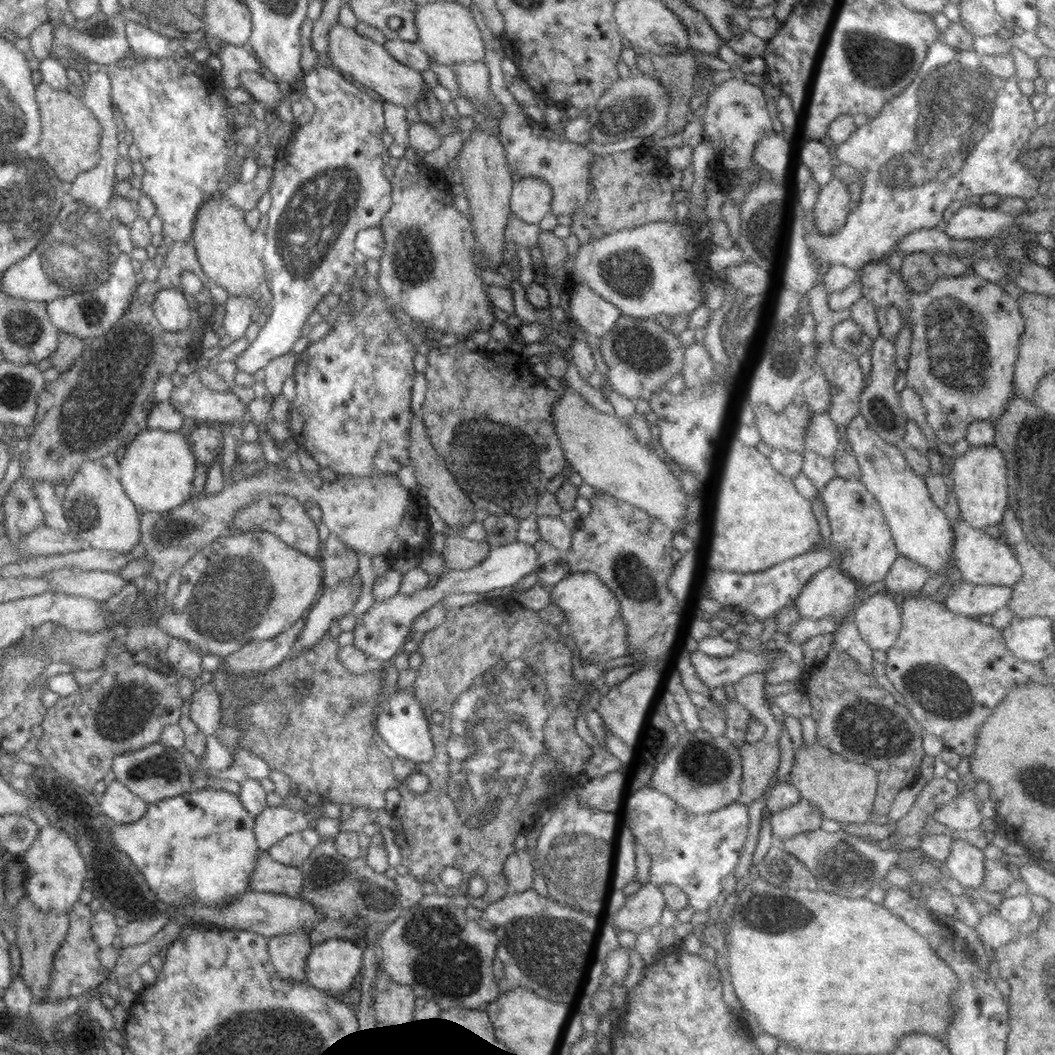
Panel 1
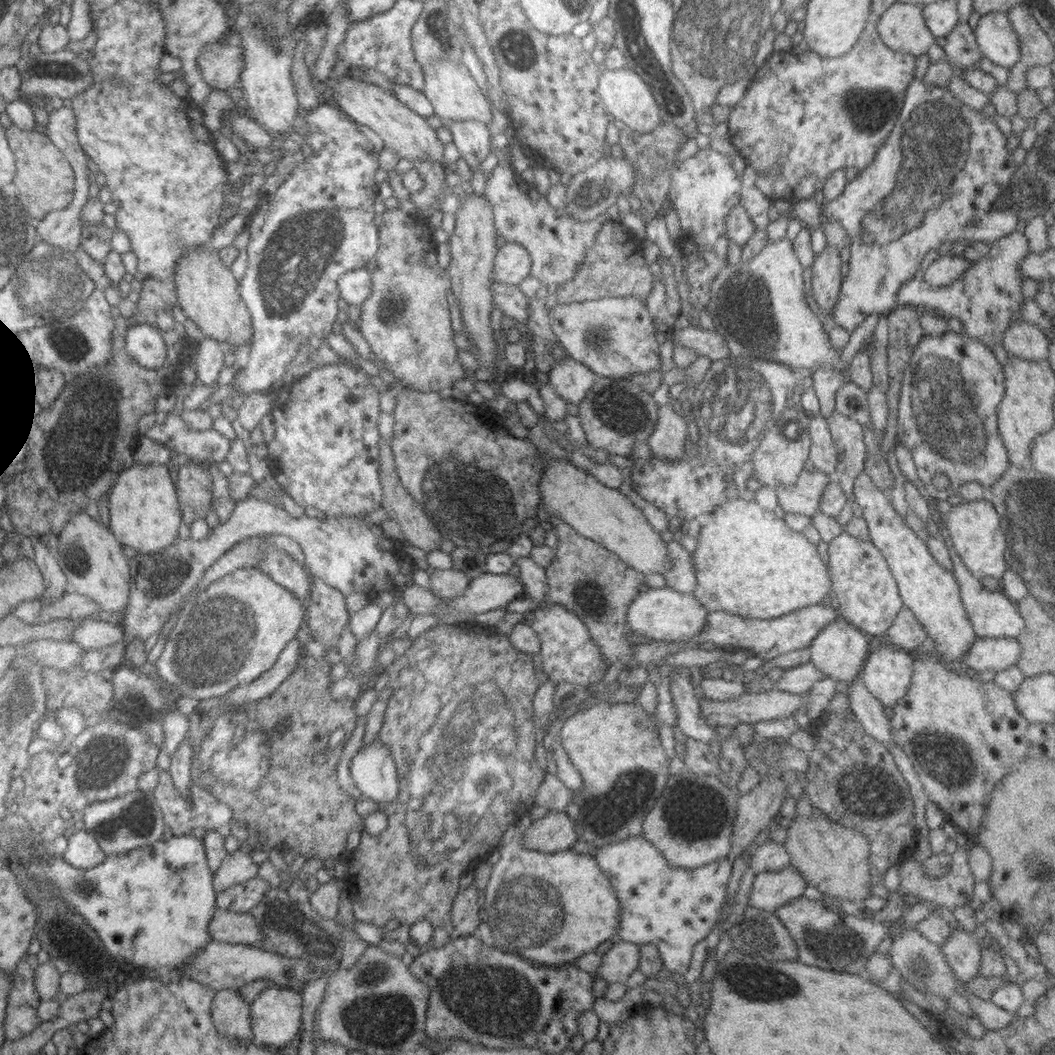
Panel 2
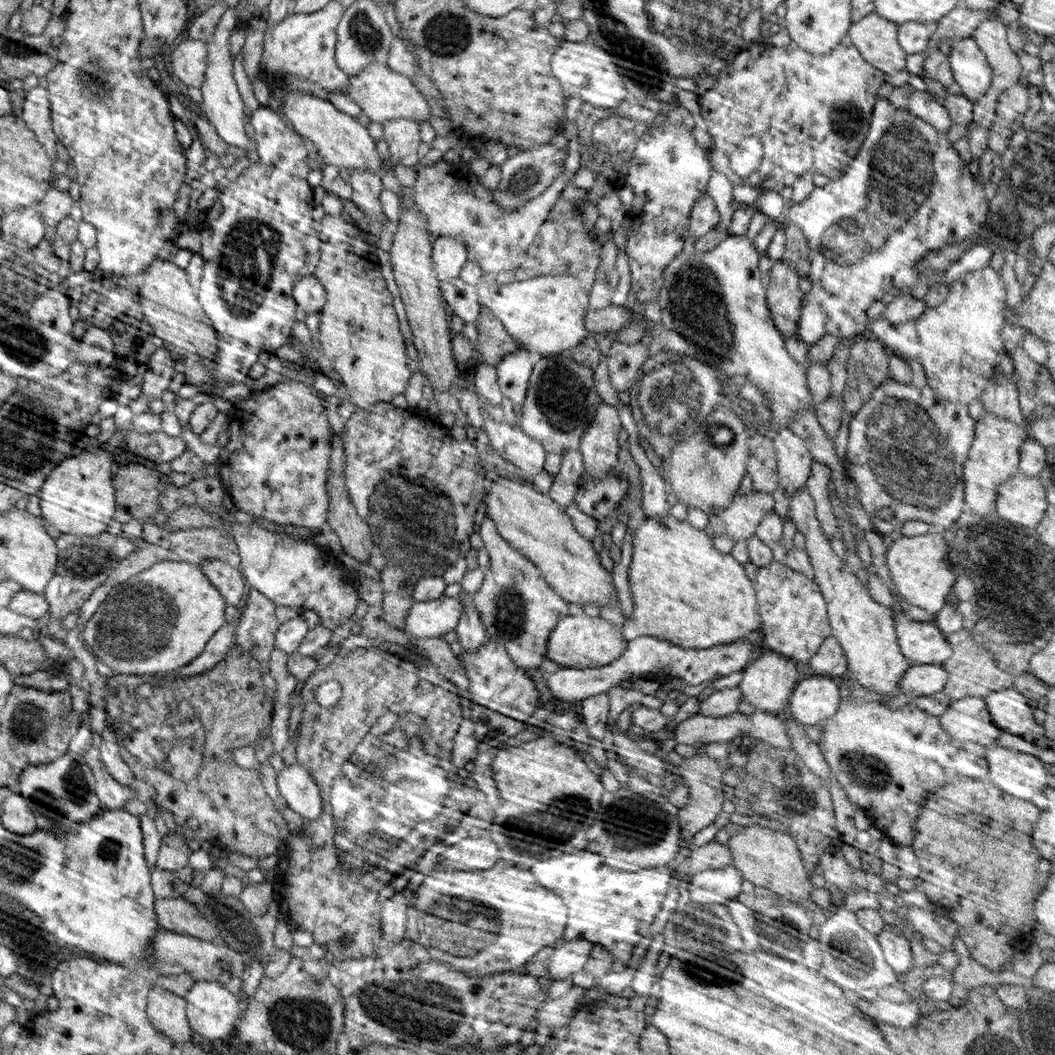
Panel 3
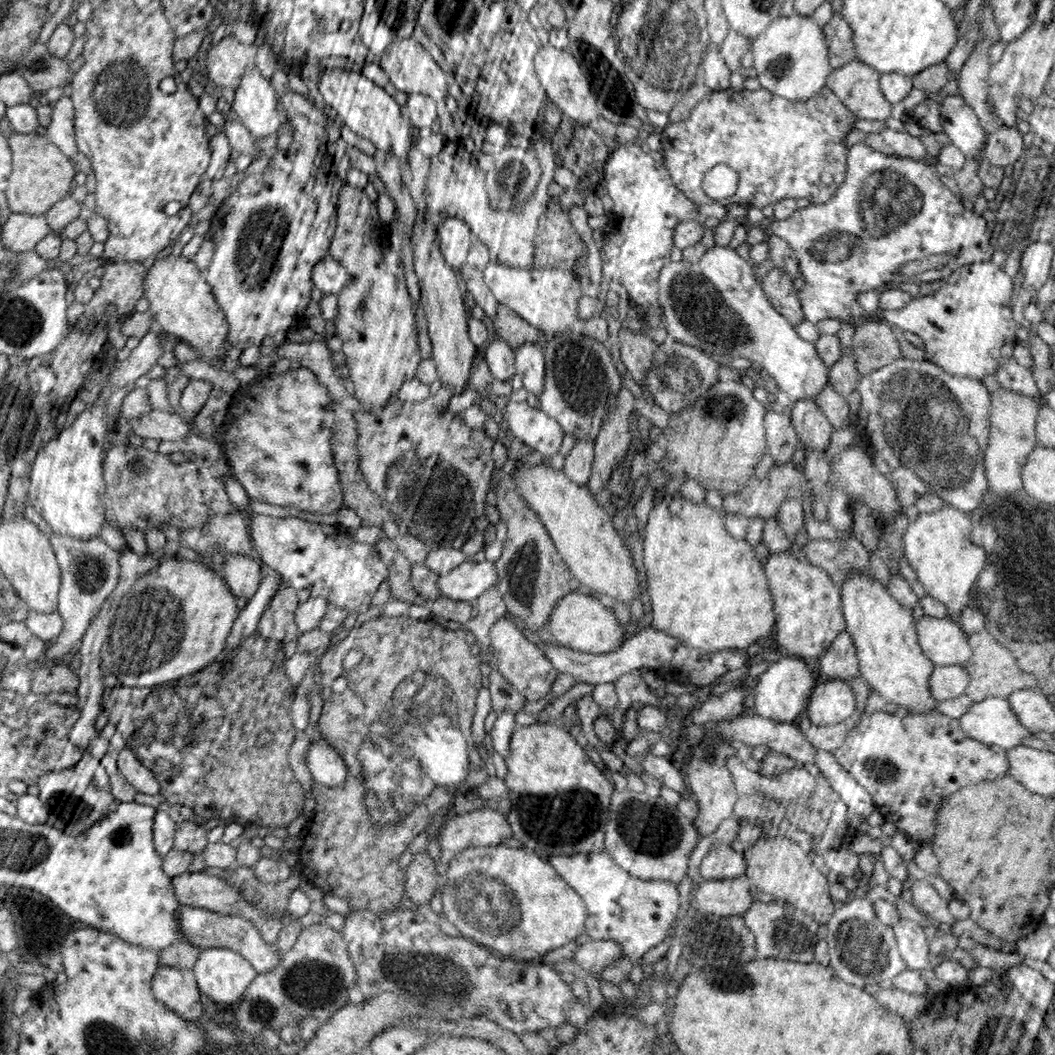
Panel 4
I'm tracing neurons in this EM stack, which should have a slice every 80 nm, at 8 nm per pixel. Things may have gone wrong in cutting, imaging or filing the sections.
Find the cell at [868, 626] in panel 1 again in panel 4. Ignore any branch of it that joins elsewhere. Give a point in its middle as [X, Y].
[831, 703]

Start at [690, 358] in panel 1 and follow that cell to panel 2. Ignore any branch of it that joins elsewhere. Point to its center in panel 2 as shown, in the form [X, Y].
[667, 441]

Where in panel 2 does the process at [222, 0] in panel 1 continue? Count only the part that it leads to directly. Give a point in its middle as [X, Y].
[222, 63]

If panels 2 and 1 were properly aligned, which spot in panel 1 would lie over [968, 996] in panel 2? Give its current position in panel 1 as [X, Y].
[981, 910]

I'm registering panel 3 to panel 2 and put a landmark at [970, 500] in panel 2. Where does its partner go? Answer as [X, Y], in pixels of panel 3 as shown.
[914, 535]

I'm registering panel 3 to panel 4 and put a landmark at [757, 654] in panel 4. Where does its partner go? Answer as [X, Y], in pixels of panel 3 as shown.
[750, 652]

